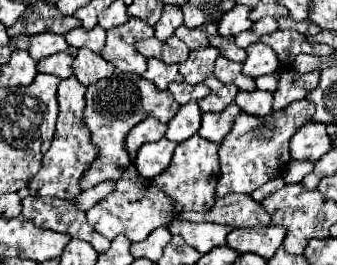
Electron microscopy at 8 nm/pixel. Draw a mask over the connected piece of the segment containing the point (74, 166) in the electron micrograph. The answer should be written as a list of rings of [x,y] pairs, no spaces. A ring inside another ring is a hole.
[[[68,77],[68,79],[60,81],[60,85],[58,85],[60,113],[58,113],[58,121],[56,121],[56,133],[54,133],[52,145],[46,151],[46,157],[42,161],[42,169],[34,175],[34,179],[28,185],[30,195],[74,199],[80,193],[80,187],[78,187],[80,175],[90,167],[90,163],[96,157],[96,147],[90,143],[90,133],[86,129],[84,117],[82,117],[84,93],[86,93],[86,87],[76,77]]]

